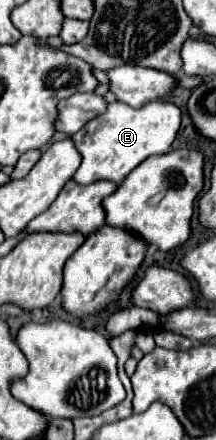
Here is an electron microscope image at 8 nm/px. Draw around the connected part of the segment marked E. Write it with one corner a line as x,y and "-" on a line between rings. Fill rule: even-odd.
154,100
142,108
132,108
124,102
108,104
108,110
90,120
82,130
72,136
76,150
82,156
82,164
72,176
76,184
92,184
98,180
110,180
120,184
130,170
142,160
154,154
166,154
180,128
180,108
172,102

